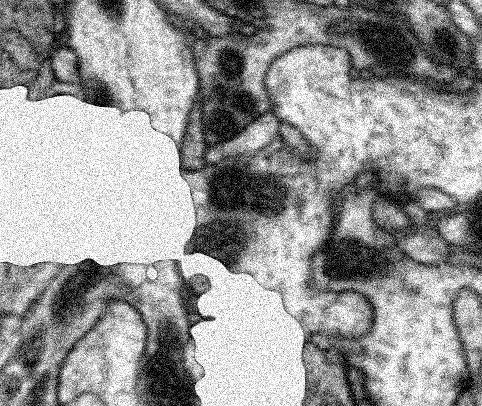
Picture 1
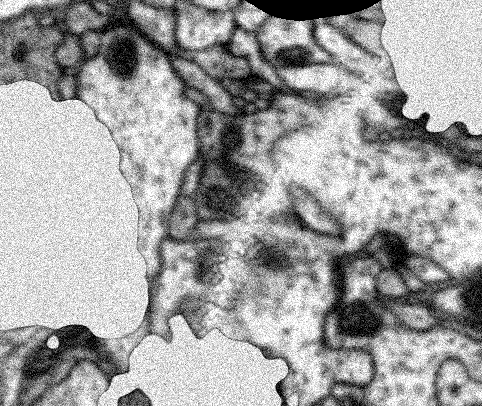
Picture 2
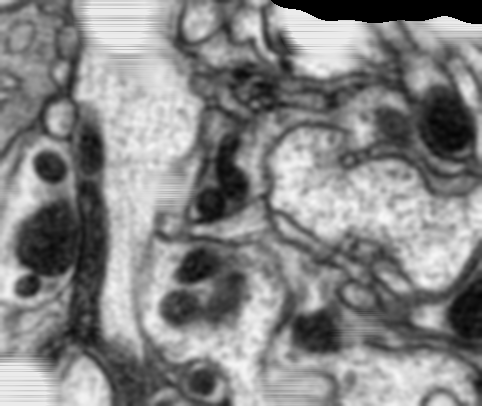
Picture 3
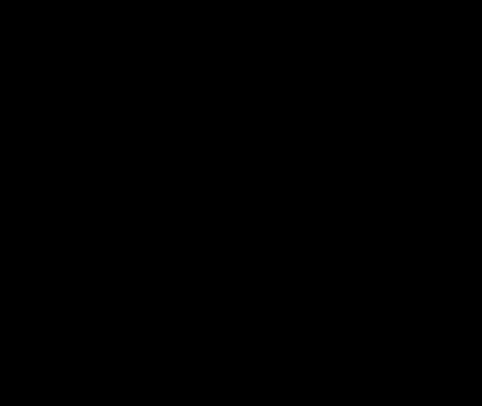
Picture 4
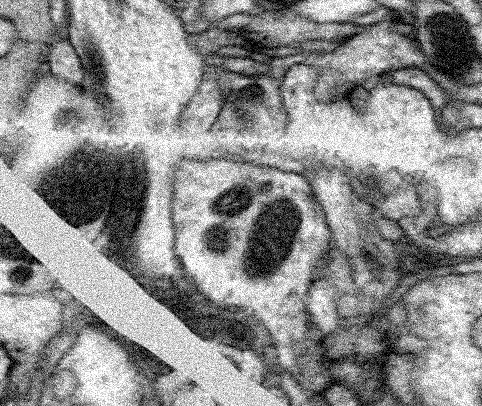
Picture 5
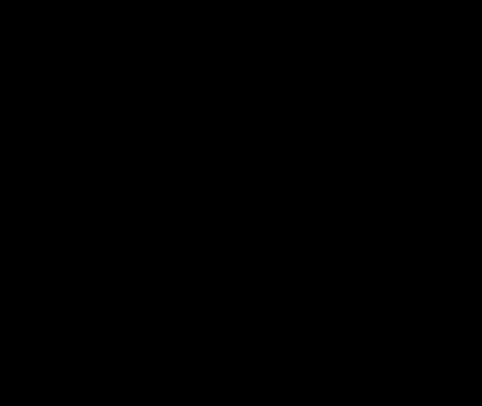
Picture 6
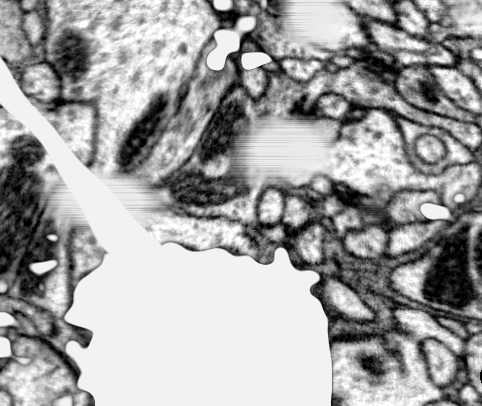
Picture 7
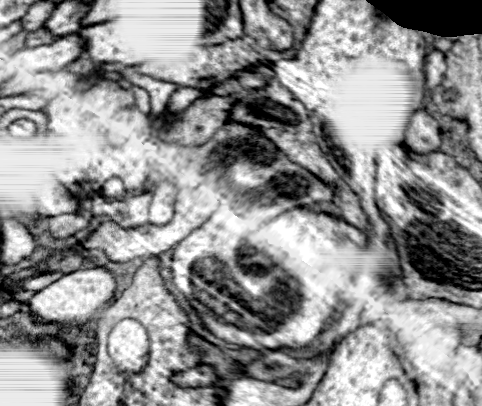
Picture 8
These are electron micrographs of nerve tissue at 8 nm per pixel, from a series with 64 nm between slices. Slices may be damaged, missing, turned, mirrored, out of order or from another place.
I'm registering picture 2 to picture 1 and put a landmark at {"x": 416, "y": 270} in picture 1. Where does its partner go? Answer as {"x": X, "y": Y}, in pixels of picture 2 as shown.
{"x": 410, "y": 336}

